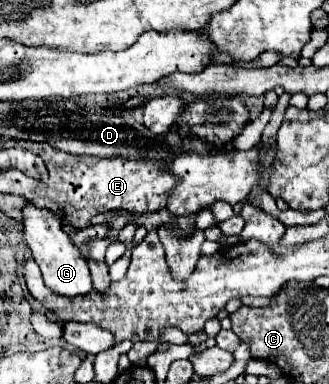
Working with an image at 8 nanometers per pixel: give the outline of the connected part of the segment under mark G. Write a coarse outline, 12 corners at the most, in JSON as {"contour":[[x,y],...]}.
{"contour":[[23,208],[25,240],[47,288],[93,290],[87,260],[49,210]]}

